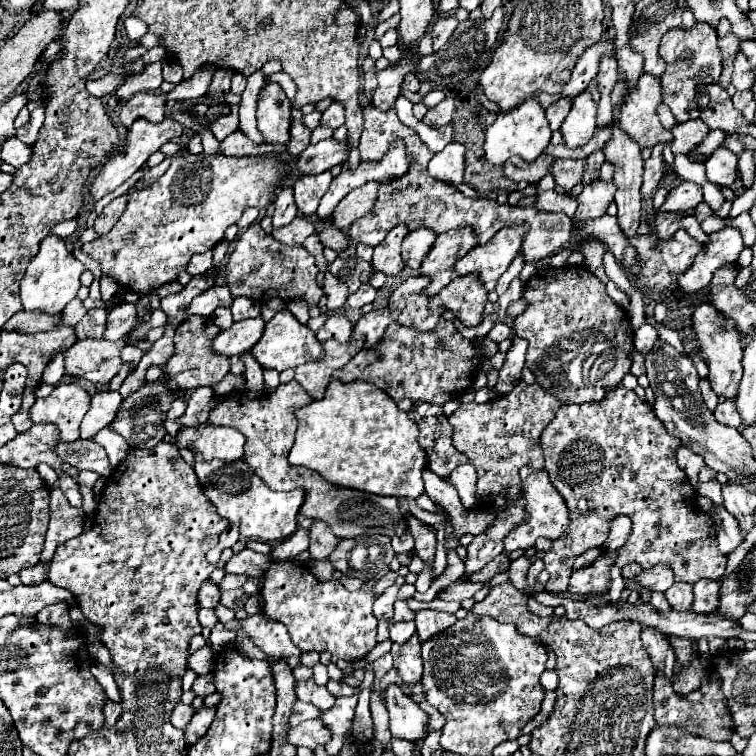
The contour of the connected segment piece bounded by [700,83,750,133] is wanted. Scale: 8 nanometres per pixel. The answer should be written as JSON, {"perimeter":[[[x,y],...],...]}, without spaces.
{"perimeter":[[[710,83],[704,87],[704,93],[710,95],[708,107],[702,111],[700,119],[710,125],[710,129],[722,129],[726,133],[742,133],[748,131],[750,121],[732,105],[730,95],[718,83]]]}

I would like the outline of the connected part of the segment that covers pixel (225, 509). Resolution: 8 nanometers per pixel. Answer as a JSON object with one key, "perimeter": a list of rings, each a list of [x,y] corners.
{"perimeter":[[[196,459],[194,471],[202,485],[202,491],[212,501],[218,515],[228,519],[230,523],[236,523],[240,527],[242,537],[272,543],[278,539],[286,539],[296,531],[296,515],[304,501],[302,489],[292,489],[286,493],[270,491],[242,459],[232,463],[224,463],[218,459],[206,463],[202,459]]]}

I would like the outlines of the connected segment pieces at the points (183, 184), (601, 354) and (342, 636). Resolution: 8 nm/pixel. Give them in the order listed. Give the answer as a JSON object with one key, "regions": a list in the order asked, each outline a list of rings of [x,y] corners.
{"regions":[[[[190,155],[174,161],[168,171],[154,183],[138,189],[132,187],[128,195],[128,207],[120,221],[96,241],[82,245],[80,249],[92,259],[98,259],[102,273],[114,279],[124,291],[138,295],[150,295],[158,287],[176,281],[176,275],[186,267],[194,253],[210,251],[222,237],[224,231],[238,221],[246,207],[266,207],[272,201],[272,191],[280,183],[284,167],[272,157],[226,157],[226,155]]],[[[570,265],[560,269],[542,269],[528,279],[522,299],[528,301],[528,307],[514,319],[512,333],[528,341],[526,367],[534,373],[536,383],[550,395],[558,397],[560,403],[600,401],[630,371],[630,351],[634,349],[634,329],[630,325],[630,317],[608,297],[602,281],[588,269]]],[[[274,561],[268,571],[264,573],[264,585],[262,585],[262,615],[270,617],[274,621],[284,623],[288,628],[291,640],[298,649],[304,651],[318,651],[318,653],[330,653],[336,655],[338,659],[362,659],[374,645],[376,645],[376,617],[372,615],[372,603],[376,595],[380,595],[386,587],[390,587],[396,581],[398,573],[388,571],[382,579],[374,583],[372,589],[368,591],[348,591],[338,579],[328,579],[328,581],[318,581],[306,567],[294,565],[292,561]]]]}

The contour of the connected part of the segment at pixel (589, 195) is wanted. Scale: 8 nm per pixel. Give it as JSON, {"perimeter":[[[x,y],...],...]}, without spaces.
{"perimeter":[[[596,179],[594,183],[588,183],[584,191],[578,195],[576,215],[578,219],[594,219],[598,215],[604,215],[612,201],[614,201],[614,185]]]}

